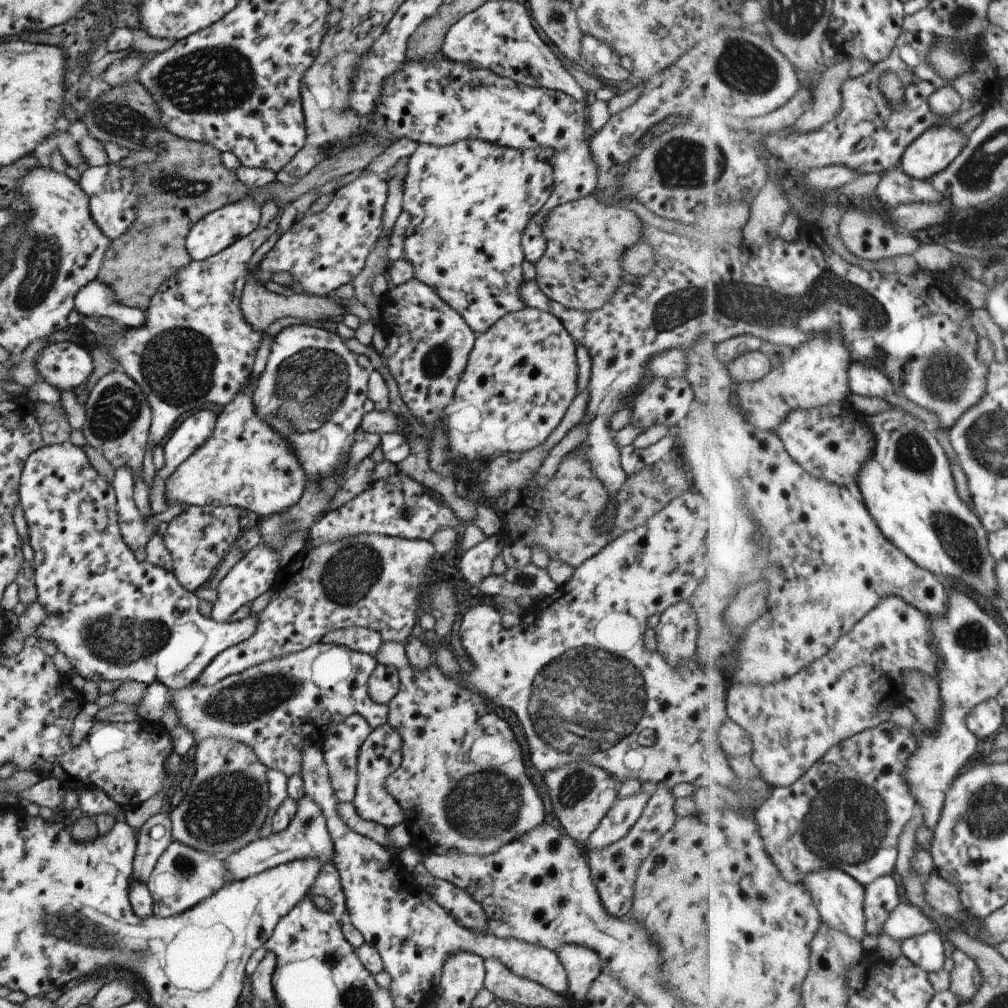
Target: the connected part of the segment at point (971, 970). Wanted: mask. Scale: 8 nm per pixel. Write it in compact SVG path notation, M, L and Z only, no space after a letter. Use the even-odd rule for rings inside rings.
M956 949L953 954L955 970L953 977L952 991L959 996L961 1004L972 1001L981 990L984 983L984 976L977 961L970 954Z

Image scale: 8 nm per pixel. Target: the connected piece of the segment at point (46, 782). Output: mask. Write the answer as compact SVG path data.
M44 776L38 784L17 794L18 807L34 803L53 812L58 811L62 806L64 793L62 784L55 777Z

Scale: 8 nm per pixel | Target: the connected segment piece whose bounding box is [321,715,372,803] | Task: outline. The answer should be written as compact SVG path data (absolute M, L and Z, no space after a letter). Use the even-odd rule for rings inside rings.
M359 715L350 716L324 742L325 762L335 798L339 803L353 803L357 790L357 765L362 742L372 730Z

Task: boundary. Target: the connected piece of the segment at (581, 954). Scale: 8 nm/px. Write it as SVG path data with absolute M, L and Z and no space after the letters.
M563 945L556 952L567 973L568 997L574 999L576 1007L584 1003L589 986L601 974L599 957L588 948Z

